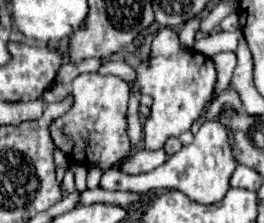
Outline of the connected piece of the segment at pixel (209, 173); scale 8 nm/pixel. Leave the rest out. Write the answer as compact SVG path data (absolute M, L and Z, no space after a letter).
M214 119L214 121L204 123L200 127L200 131L194 135L194 141L190 145L182 147L172 157L168 157L168 161L164 165L160 165L156 171L140 173L140 175L126 175L118 167L114 167L102 175L100 187L108 189L108 191L134 191L134 193L144 193L150 189L176 189L176 191L182 191L184 195L188 195L196 203L212 205L212 203L220 203L222 197L226 195L226 191L230 189L228 181L230 181L230 175L234 169L236 169L236 161L230 153L228 133L226 133L224 125L220 125L220 121Z

